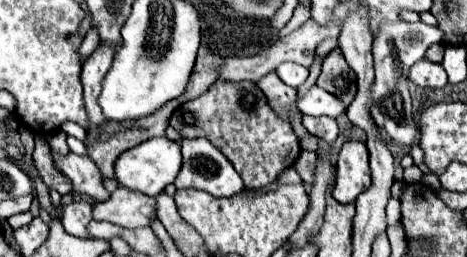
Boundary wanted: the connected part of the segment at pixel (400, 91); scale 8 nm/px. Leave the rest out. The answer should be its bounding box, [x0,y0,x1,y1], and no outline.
[371,22,443,148]

